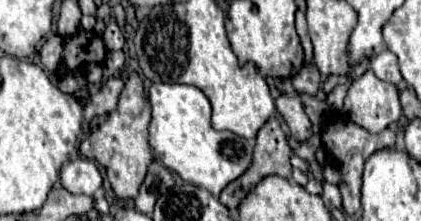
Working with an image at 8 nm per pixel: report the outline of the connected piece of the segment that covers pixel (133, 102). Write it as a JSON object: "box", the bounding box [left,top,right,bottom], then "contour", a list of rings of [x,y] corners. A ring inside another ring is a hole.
{"box":[81,73,153,199],"contour":[[[131,73],[129,81],[125,83],[119,105],[115,111],[107,115],[107,121],[99,125],[95,131],[89,133],[89,137],[81,143],[81,155],[87,159],[97,161],[105,167],[105,175],[121,199],[135,199],[139,193],[139,187],[145,179],[147,167],[153,161],[153,151],[149,147],[147,139],[147,127],[151,121],[151,107],[143,95],[143,83],[137,73]]]}

